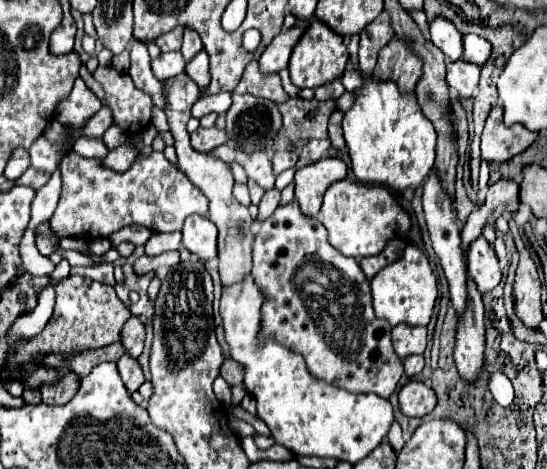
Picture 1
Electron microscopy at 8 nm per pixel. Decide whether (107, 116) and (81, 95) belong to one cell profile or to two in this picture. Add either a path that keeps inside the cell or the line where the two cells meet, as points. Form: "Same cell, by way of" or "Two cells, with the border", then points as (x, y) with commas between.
Two cells, with the border (80, 136), (80, 128), (82, 128), (82, 126), (93, 115), (95, 115), (97, 111), (99, 111), (99, 109), (102, 109), (103, 105)

